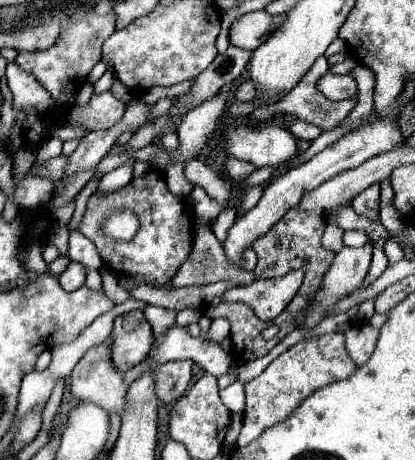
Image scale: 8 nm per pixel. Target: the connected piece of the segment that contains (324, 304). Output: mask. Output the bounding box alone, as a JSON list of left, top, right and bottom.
[298,245,372,327]

